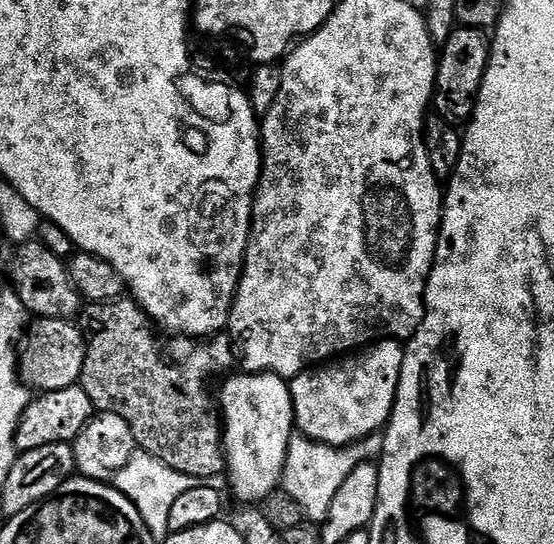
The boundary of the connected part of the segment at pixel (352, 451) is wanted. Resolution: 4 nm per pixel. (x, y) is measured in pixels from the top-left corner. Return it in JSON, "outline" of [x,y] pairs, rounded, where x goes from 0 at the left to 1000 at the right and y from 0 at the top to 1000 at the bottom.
{"outline":[[[668,798],[653,813],[639,813],[635,820],[596,820],[585,813],[569,813],[563,805],[527,803],[518,833],[518,851],[511,862],[507,901],[543,926],[552,958],[579,963],[594,949],[594,934],[601,926],[601,912],[630,882],[630,868],[655,849],[682,844],[691,833],[691,798]]]}

